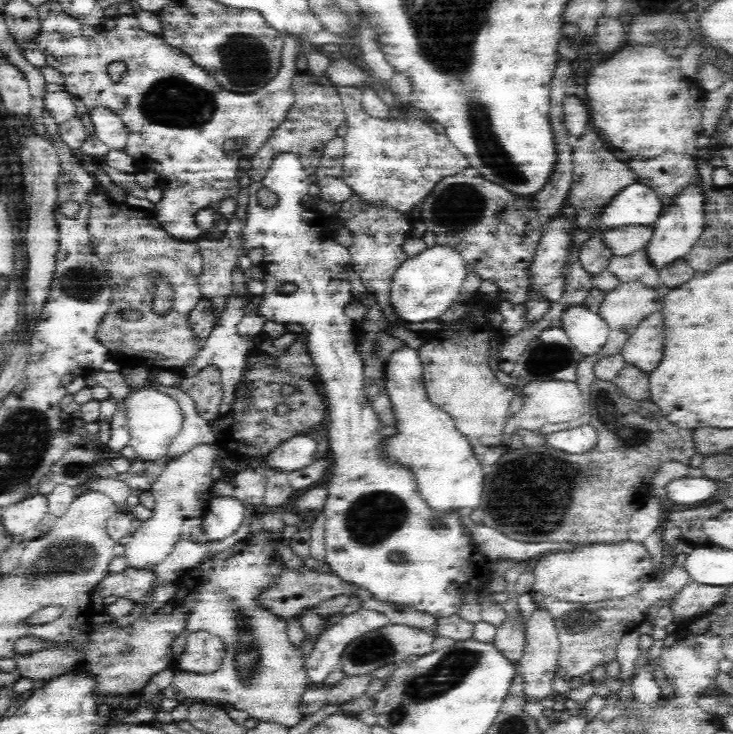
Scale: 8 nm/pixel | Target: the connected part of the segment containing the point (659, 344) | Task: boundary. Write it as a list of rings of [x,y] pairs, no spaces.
[[[650,314],[620,350],[626,358],[626,364],[644,370],[648,376],[654,372],[664,354],[664,330],[662,314]]]

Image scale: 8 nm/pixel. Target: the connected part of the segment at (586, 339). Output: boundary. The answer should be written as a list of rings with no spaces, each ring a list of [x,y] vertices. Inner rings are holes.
[[[584,304],[568,306],[562,314],[562,332],[568,336],[570,344],[584,356],[598,354],[610,336],[608,324],[600,314],[594,314]]]

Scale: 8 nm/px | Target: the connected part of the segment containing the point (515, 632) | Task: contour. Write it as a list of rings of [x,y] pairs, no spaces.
[[[506,618],[506,622],[498,628],[496,640],[492,644],[502,652],[506,660],[518,666],[526,648],[526,634],[522,632],[520,618],[518,622],[514,622],[514,618]]]

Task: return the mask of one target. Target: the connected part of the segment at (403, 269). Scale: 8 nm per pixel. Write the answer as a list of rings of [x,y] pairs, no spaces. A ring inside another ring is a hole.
[[[436,246],[432,250],[418,254],[416,258],[406,260],[396,270],[392,280],[390,304],[394,312],[408,324],[424,324],[424,322],[440,320],[452,306],[458,304],[466,278],[468,274],[462,256],[450,250],[450,246]]]

